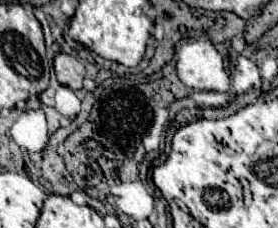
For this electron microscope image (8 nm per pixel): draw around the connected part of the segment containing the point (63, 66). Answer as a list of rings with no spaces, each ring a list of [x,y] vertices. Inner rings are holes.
[[[58,53],[54,57],[54,71],[56,71],[58,83],[62,83],[62,85],[66,85],[66,87],[70,87],[74,91],[82,89],[86,69],[76,57],[66,55],[66,53]]]

